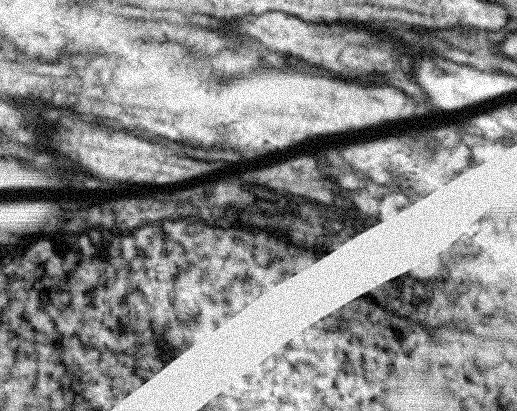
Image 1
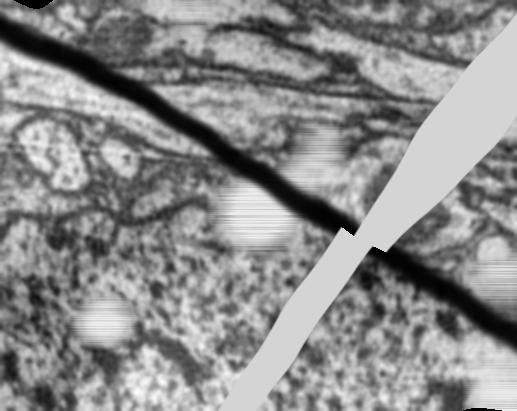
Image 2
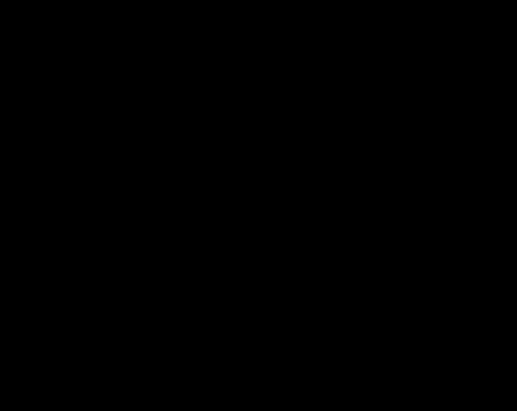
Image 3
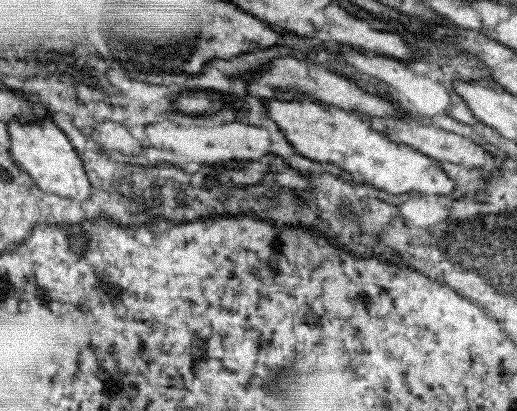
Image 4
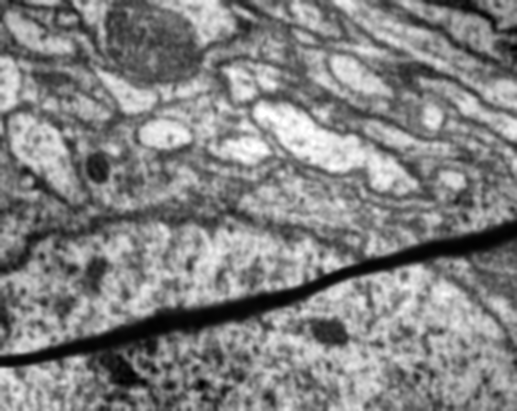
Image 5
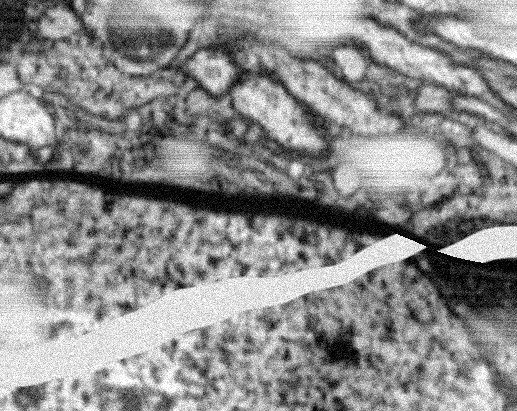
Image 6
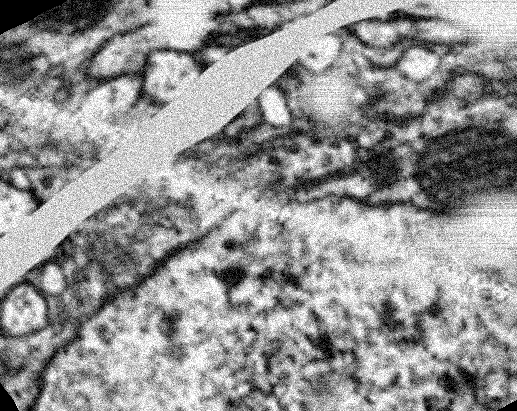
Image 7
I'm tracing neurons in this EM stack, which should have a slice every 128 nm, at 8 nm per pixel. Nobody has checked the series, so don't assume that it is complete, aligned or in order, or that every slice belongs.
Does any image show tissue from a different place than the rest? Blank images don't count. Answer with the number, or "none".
none

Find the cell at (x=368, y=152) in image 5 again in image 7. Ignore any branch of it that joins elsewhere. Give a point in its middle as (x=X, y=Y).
(x=168, y=78)

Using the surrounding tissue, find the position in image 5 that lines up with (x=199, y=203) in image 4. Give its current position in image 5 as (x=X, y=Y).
(x=203, y=220)

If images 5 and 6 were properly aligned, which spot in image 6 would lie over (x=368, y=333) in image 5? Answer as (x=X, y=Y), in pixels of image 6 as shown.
(x=377, y=347)

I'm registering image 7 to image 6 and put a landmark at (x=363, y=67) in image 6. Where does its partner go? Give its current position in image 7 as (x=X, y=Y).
(x=270, y=15)

